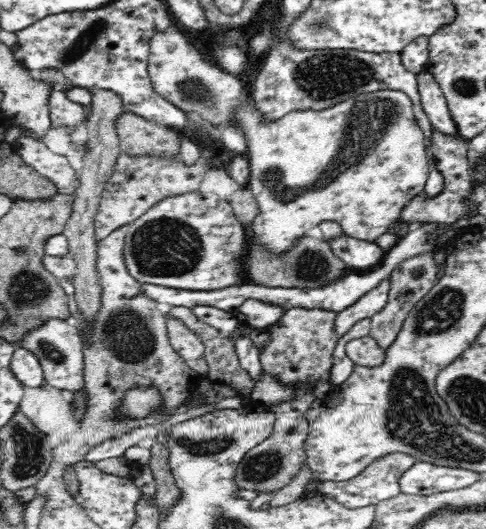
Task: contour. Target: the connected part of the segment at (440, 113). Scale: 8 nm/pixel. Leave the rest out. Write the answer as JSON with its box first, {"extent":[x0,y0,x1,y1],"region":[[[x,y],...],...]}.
{"extent":[416,71,463,138],"region":[[[425,71],[418,72],[416,79],[418,79],[418,93],[420,93],[422,109],[426,111],[433,128],[440,134],[463,138],[454,119],[452,119],[452,115],[450,115],[448,105],[446,105],[446,97],[436,79]]]}

